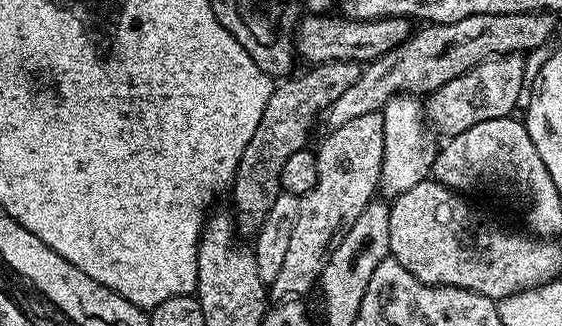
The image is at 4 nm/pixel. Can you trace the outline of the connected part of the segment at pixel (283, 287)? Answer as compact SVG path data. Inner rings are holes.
M380 112L362 114L362 118L354 118L327 134L320 148L315 149L318 182L314 190L300 197L300 213L290 233L290 247L286 249L278 278L270 285L271 299L276 302L307 297L307 292L317 287L328 253L342 242L346 230L354 226L354 218L366 210L378 192L384 153L383 115Z

